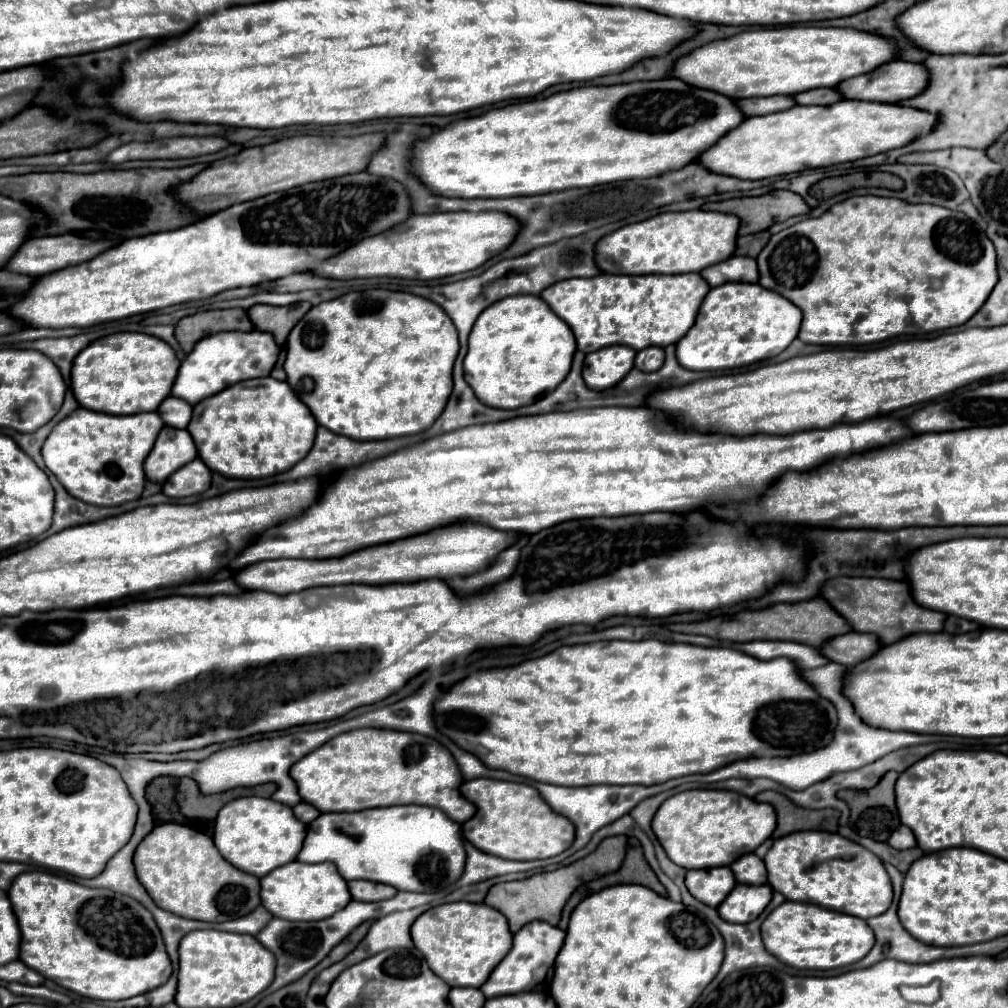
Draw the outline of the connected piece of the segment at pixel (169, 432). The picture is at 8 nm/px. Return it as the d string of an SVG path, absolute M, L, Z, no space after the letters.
M165 426L145 460L145 474L153 482L165 482L175 470L179 470L179 466L191 462L191 458L197 458L191 434L187 430Z

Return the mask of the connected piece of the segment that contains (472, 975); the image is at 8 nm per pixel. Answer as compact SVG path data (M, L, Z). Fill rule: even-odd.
M471 902L441 904L427 910L413 922L411 938L427 958L431 970L439 974L439 978L443 978L449 986L471 988L479 988L489 978L491 970L511 950L513 940L507 926L507 918L499 910L487 904Z

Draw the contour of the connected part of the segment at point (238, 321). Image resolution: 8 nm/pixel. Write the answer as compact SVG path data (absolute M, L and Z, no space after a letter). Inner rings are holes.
M243 308L207 310L207 312L197 312L193 316L181 318L175 326L175 338L181 344L183 352L189 354L193 346L209 334L217 334L223 330L249 332L251 328L253 328L251 320L247 318L247 312Z

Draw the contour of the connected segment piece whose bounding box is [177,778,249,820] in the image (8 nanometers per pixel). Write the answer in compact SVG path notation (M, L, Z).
M181 778L177 788L177 804L181 814L185 818L195 818L195 820L213 820L221 810L221 806L239 796L249 796L249 788L235 788L223 794L205 796L199 792L197 784L191 778Z

